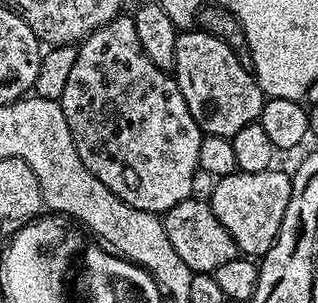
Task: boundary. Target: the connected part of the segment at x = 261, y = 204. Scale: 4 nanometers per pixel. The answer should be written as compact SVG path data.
M279 167L257 173L239 171L219 178L210 196L212 213L230 231L237 250L249 259L259 259L274 243L278 227L282 227L282 215L286 215L286 203L290 203L292 178Z

